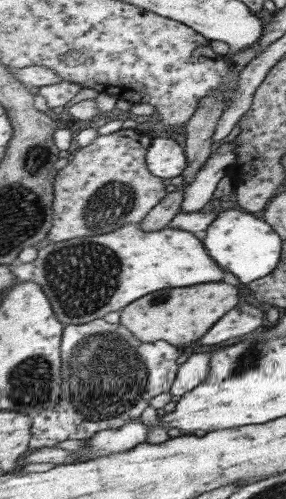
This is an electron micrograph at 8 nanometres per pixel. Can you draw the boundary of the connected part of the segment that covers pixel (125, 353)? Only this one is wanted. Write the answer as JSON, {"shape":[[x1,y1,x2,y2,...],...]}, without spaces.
{"shape":[[97,319,87,324,71,324,64,327,62,339,63,357,63,394,55,408,41,411,32,419,31,451,38,448,55,447,63,440,91,439,93,435,107,429,125,426,131,419,137,419,151,400,163,392,169,392,179,370,179,356,182,349,167,341,142,343,126,326,120,322,107,323,107,320]]}

